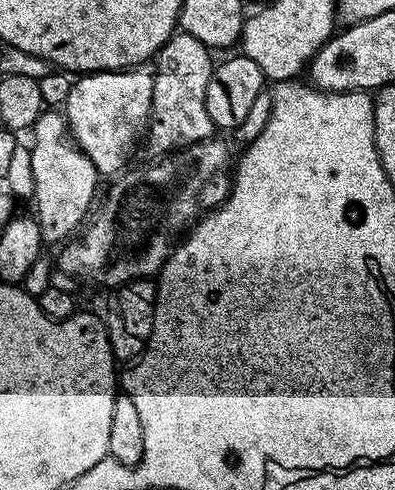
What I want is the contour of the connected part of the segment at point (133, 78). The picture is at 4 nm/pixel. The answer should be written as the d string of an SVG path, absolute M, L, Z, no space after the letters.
M145 68L120 71L97 71L80 75L72 84L63 113L70 137L92 160L98 175L106 178L122 173L139 135L148 127L151 96L154 95L152 73Z

